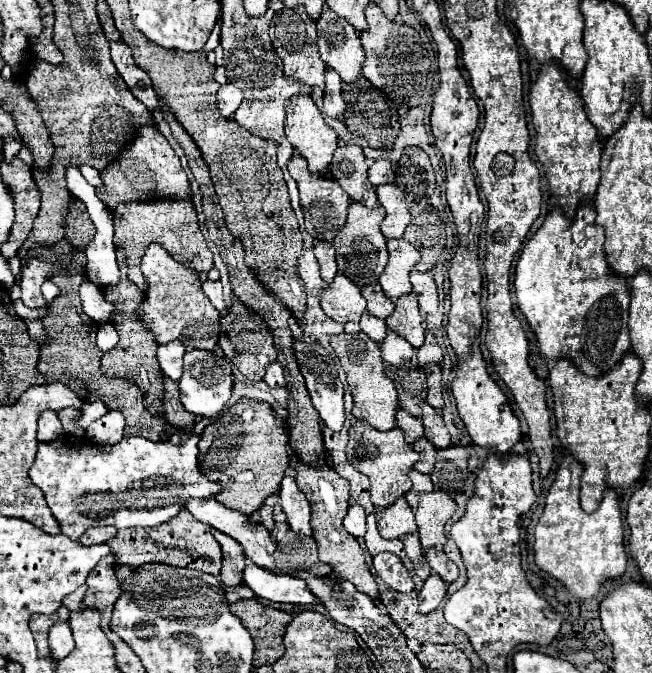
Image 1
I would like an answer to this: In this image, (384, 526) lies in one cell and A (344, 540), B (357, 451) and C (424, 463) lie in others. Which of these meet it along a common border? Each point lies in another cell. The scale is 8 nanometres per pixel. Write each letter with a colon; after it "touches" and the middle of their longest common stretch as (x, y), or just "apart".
A: apart
B: touches (391, 504)
C: apart

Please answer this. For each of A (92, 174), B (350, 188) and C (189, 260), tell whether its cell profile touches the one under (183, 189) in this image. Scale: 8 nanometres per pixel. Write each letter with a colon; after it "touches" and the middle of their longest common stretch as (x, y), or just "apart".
A: touches (102, 181)
B: apart
C: touches (153, 200)

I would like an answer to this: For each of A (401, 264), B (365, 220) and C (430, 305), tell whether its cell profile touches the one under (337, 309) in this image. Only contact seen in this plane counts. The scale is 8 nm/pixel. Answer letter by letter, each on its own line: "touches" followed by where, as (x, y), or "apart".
A: apart
B: touches (349, 279)
C: apart

